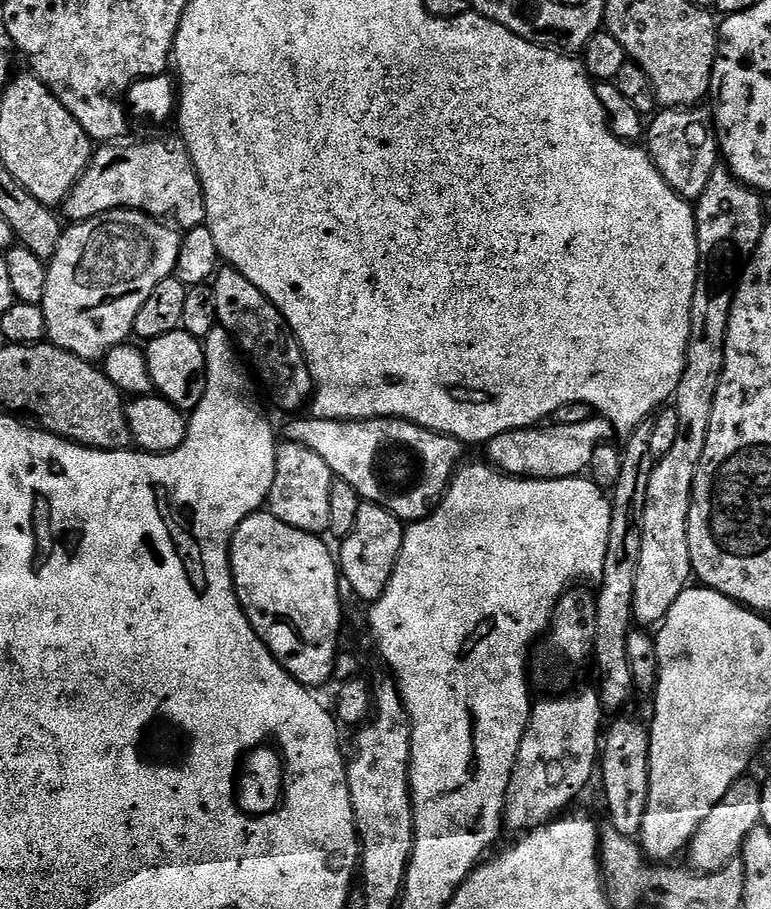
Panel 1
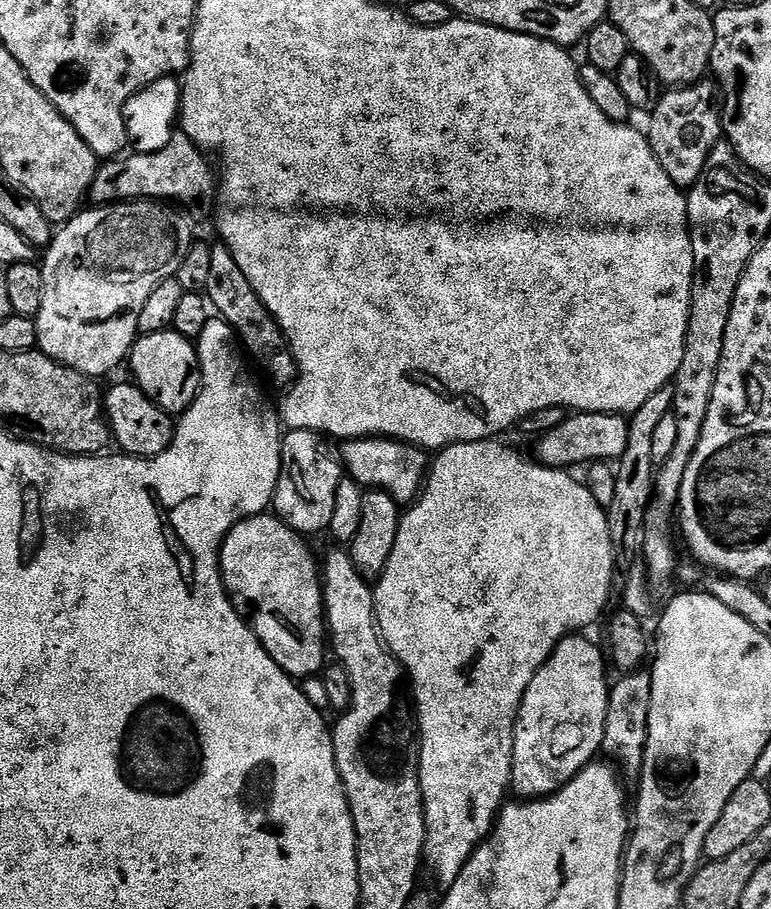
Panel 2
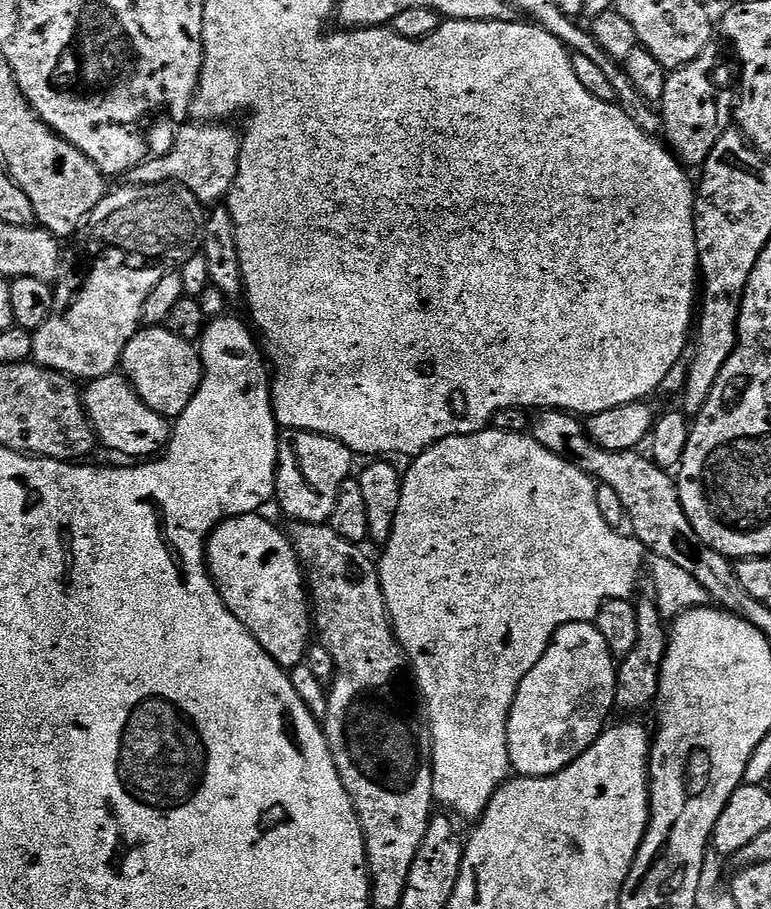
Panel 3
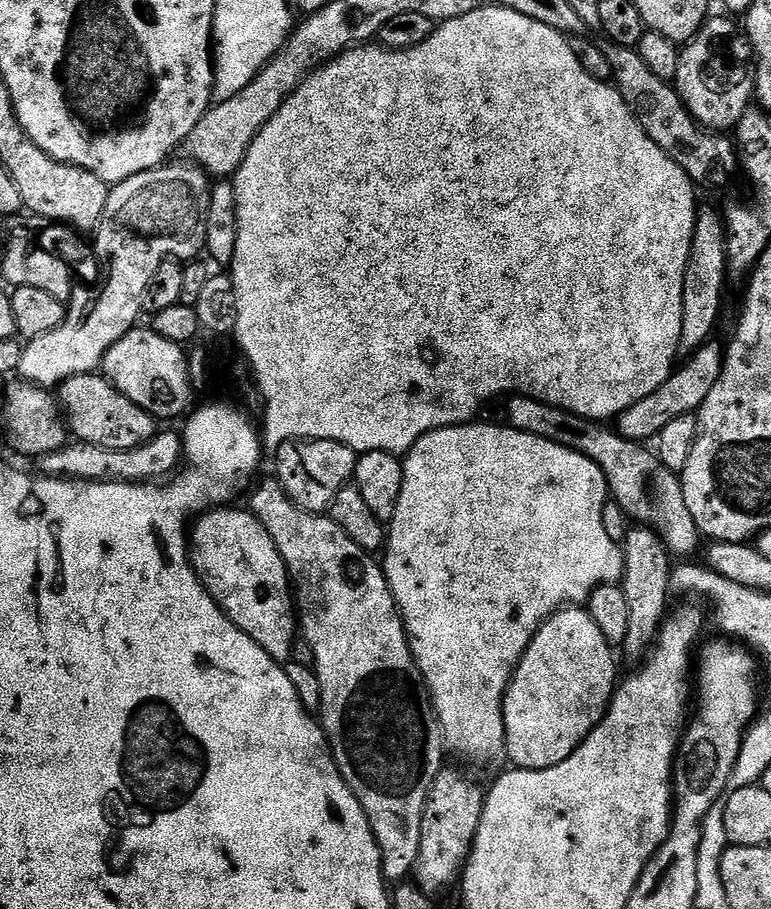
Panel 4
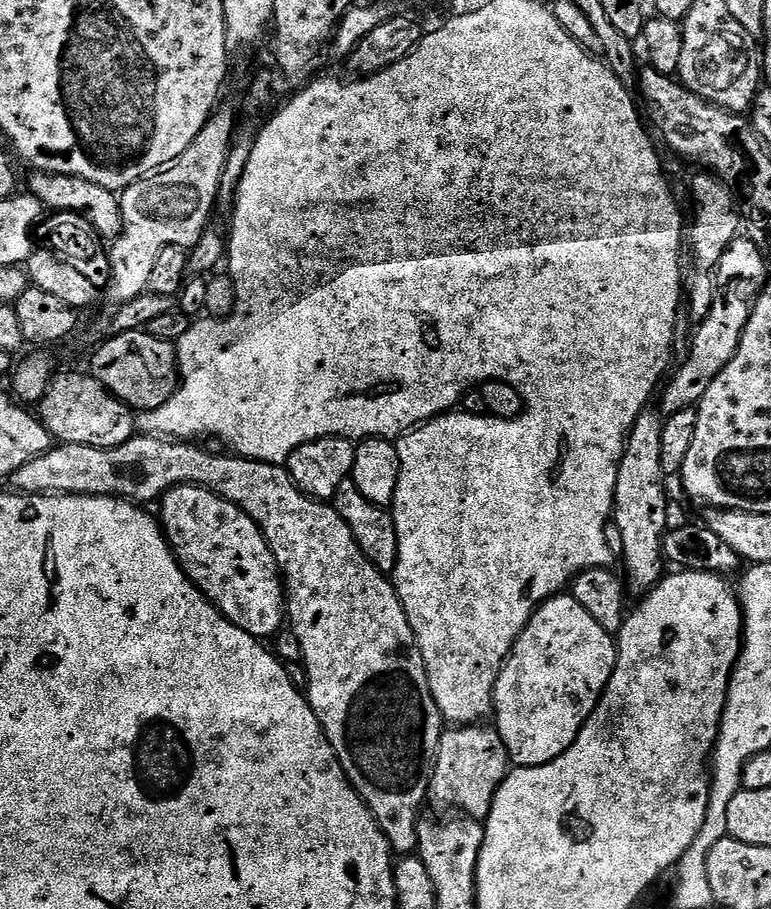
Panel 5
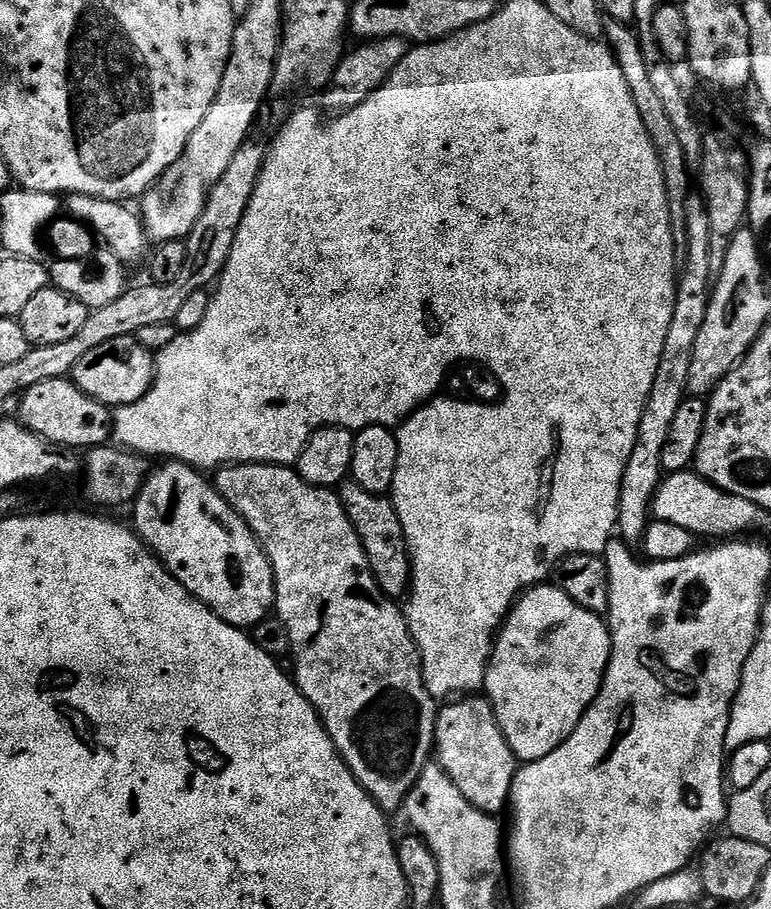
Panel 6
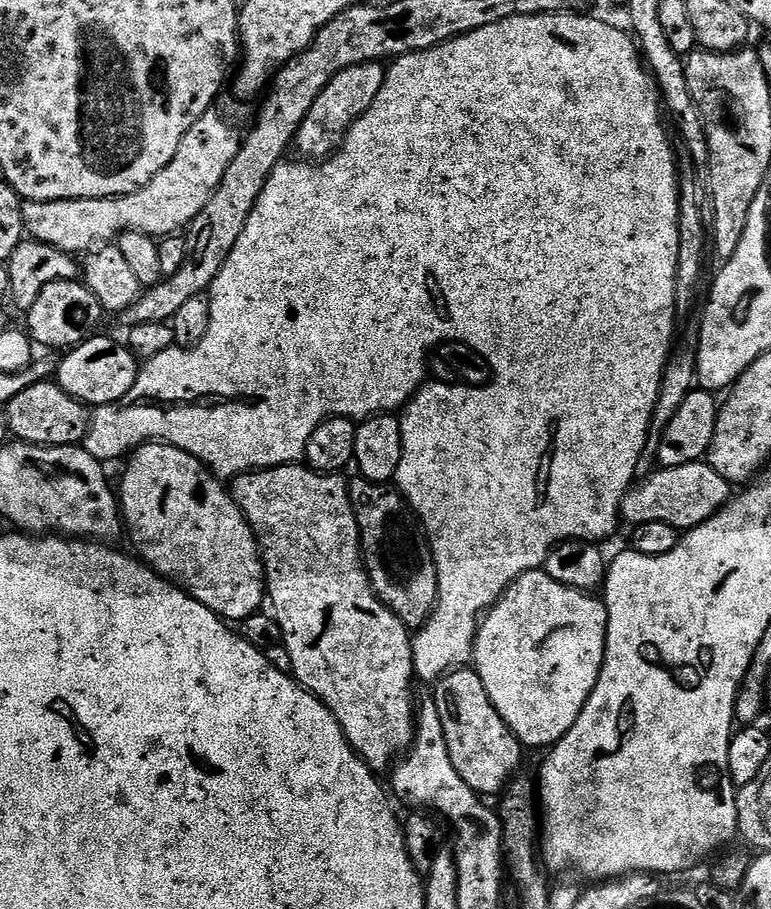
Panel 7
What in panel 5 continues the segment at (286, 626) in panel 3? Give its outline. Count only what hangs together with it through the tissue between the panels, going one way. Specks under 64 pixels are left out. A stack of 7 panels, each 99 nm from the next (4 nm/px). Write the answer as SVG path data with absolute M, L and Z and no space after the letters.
M197 484L171 488L158 507L158 519L172 545L172 553L200 593L246 634L275 637L286 620L286 593L280 567L260 527L238 506Z

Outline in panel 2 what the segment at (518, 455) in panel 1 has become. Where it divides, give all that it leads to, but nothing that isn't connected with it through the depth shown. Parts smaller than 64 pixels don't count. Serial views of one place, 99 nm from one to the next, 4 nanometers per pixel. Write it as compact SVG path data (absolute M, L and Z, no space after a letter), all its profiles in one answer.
M576 412L569 415L556 429L541 435L535 441L535 459L547 468L572 470L575 464L588 466L593 461L619 461L626 450L628 420L623 415L611 412Z

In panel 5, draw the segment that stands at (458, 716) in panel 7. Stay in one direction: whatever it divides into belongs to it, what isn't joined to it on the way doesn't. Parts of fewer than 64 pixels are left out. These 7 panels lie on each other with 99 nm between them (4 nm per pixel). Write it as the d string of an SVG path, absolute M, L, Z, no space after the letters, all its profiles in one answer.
M480 724L449 727L440 735L427 803L433 804L440 812L448 812L444 814L459 814L472 820L487 821L494 798L509 771L508 751L495 727Z

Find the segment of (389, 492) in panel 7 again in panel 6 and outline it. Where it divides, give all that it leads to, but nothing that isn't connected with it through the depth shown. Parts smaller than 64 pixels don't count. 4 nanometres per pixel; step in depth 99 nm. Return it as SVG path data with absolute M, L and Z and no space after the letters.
M351 478L339 485L338 495L370 562L370 570L384 593L393 598L400 598L409 591L412 583L412 559L408 553L406 534L402 522L394 510L387 495L370 490L362 490L358 482Z

